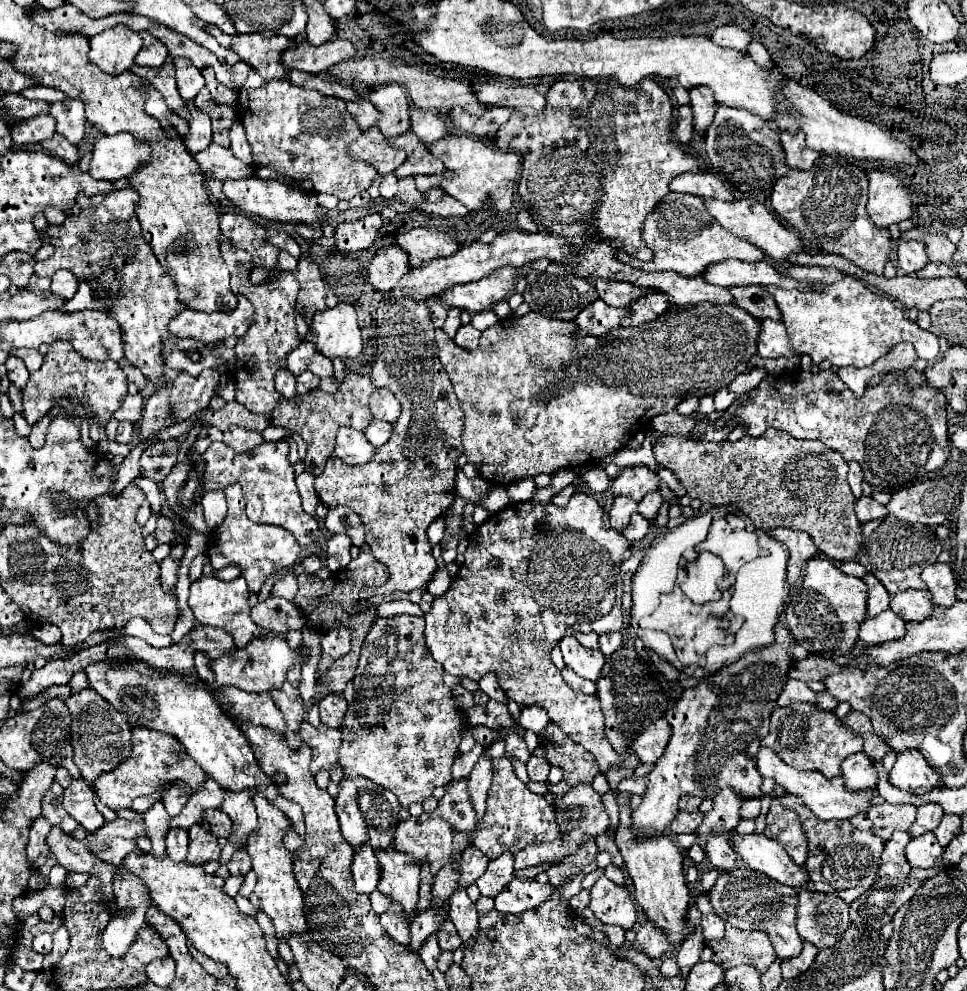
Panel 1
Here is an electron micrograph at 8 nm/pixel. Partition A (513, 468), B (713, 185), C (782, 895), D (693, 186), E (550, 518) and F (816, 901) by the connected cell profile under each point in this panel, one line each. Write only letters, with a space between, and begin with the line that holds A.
A
B D
C
E
F

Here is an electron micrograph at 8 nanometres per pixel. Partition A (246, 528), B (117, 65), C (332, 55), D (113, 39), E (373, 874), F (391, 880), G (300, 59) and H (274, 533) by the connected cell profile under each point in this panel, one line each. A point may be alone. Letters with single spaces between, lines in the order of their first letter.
A H
B D
C G
E
F

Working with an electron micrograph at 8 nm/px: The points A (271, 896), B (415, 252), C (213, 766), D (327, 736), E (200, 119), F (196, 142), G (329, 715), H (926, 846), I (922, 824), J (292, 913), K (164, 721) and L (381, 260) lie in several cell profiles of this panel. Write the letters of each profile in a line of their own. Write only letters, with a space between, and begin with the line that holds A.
A J
B
C K
D
E F
G
H
I
L

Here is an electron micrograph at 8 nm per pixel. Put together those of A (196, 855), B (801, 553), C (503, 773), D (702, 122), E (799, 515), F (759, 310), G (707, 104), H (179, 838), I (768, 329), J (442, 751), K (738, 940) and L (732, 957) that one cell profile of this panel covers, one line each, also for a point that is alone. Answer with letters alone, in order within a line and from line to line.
A
B
C
D G
E
F
H
I
J
K L

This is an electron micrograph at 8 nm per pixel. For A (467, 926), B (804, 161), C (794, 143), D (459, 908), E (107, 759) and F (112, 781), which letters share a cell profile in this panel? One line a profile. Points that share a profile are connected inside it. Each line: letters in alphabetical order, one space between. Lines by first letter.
A D
B C
E
F

